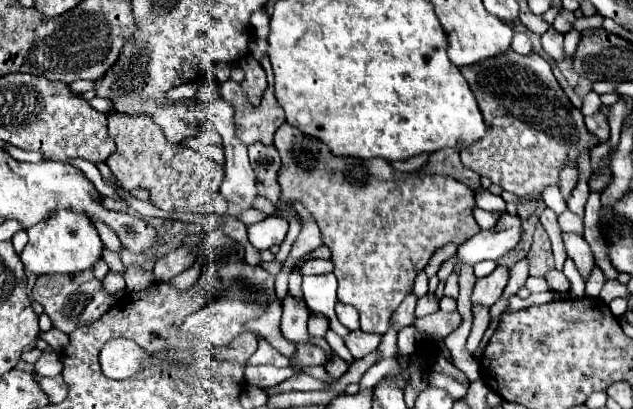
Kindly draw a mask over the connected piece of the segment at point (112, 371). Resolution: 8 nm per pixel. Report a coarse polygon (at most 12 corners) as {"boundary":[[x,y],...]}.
{"boundary":[[114,338],[102,348],[108,378],[128,378],[148,364],[136,342]]}

